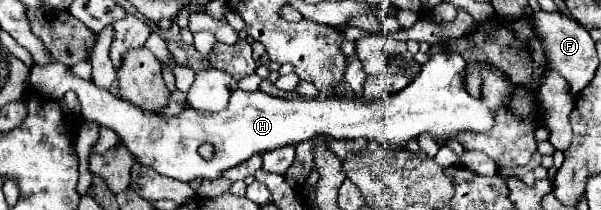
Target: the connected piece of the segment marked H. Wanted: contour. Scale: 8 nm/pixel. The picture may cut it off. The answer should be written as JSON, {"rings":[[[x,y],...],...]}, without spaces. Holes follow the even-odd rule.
{"rings":[[[439,37],[437,45],[441,47],[429,61],[423,65],[419,75],[401,89],[399,93],[379,99],[365,101],[355,97],[353,101],[319,97],[319,99],[279,99],[263,91],[245,93],[235,89],[231,93],[229,105],[223,113],[199,113],[195,109],[183,109],[175,117],[157,117],[147,113],[127,101],[119,101],[111,91],[97,87],[93,81],[79,79],[71,73],[69,67],[51,61],[47,65],[31,67],[31,87],[41,95],[61,99],[67,91],[75,91],[81,103],[81,115],[87,121],[97,123],[99,127],[109,127],[119,135],[119,141],[133,153],[133,157],[157,173],[177,179],[177,181],[195,181],[195,179],[217,179],[223,171],[247,161],[255,153],[265,153],[267,149],[279,149],[289,143],[301,143],[315,139],[319,135],[331,139],[375,139],[379,143],[401,145],[411,139],[417,139],[423,131],[433,133],[441,141],[459,131],[487,131],[493,125],[493,109],[507,105],[511,99],[511,87],[501,73],[487,69],[483,73],[485,85],[481,97],[471,97],[463,85],[463,57],[451,51],[449,37]],[[211,143],[215,147],[213,159],[203,159],[199,147]]]}

